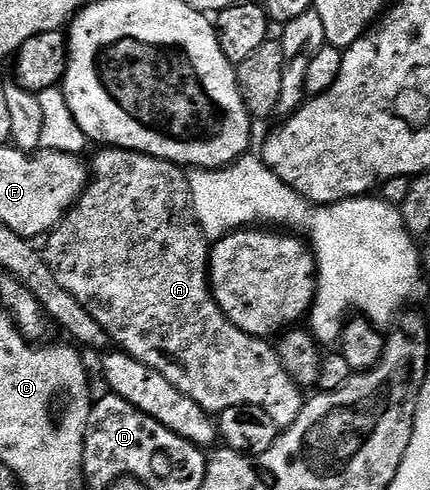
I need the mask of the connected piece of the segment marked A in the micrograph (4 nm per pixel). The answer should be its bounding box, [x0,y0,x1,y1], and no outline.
[44,148,303,428]

